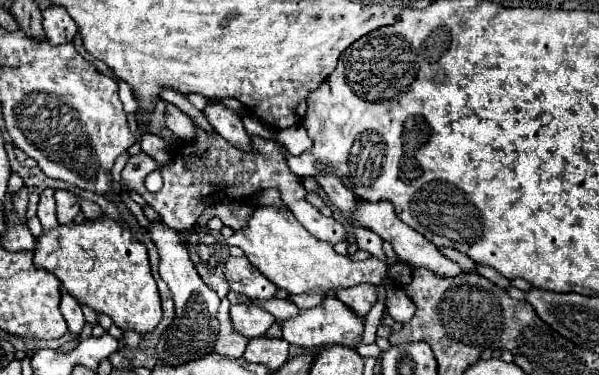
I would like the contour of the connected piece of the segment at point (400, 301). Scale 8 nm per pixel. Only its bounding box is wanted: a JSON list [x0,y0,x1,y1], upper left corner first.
[385,287,417,323]

